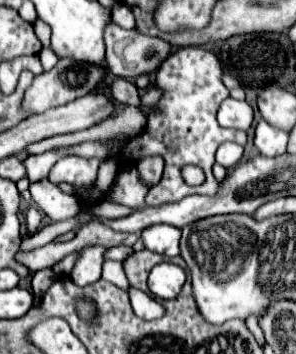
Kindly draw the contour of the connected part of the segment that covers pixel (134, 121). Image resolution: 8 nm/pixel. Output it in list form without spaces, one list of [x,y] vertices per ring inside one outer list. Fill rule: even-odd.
[[[141,100],[141,106],[127,106],[123,108],[119,114],[107,118],[105,122],[87,128],[83,132],[75,132],[75,134],[65,134],[65,136],[55,136],[55,138],[45,138],[41,142],[29,144],[25,148],[27,156],[33,154],[43,154],[51,148],[59,148],[59,146],[73,146],[73,144],[81,144],[87,140],[101,140],[101,138],[113,138],[117,134],[137,134],[145,128],[145,110],[151,108],[147,104],[147,100]]]

